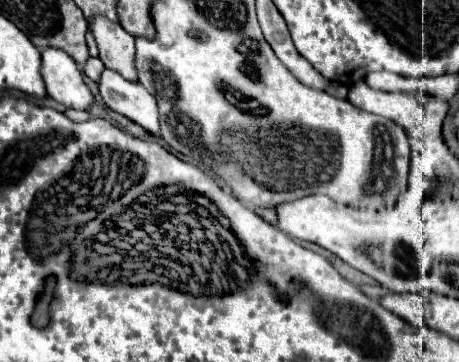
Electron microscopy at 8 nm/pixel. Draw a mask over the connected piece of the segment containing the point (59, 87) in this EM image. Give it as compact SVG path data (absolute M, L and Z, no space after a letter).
M60 48L42 50L40 74L48 96L52 96L56 102L76 110L90 108L92 94L82 80L78 64L66 52Z

